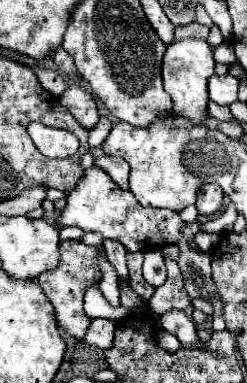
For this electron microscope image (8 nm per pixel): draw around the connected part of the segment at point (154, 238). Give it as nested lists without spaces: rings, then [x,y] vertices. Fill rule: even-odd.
[[[92,165],[90,169],[86,169],[82,183],[78,183],[78,187],[66,197],[66,209],[62,211],[58,225],[60,227],[76,225],[84,233],[98,231],[104,237],[120,241],[128,251],[150,251],[172,245],[176,239],[180,239],[182,237],[180,229],[184,221],[180,219],[178,213],[170,209],[154,209],[140,205],[132,191],[122,191],[106,175],[106,171]]]

